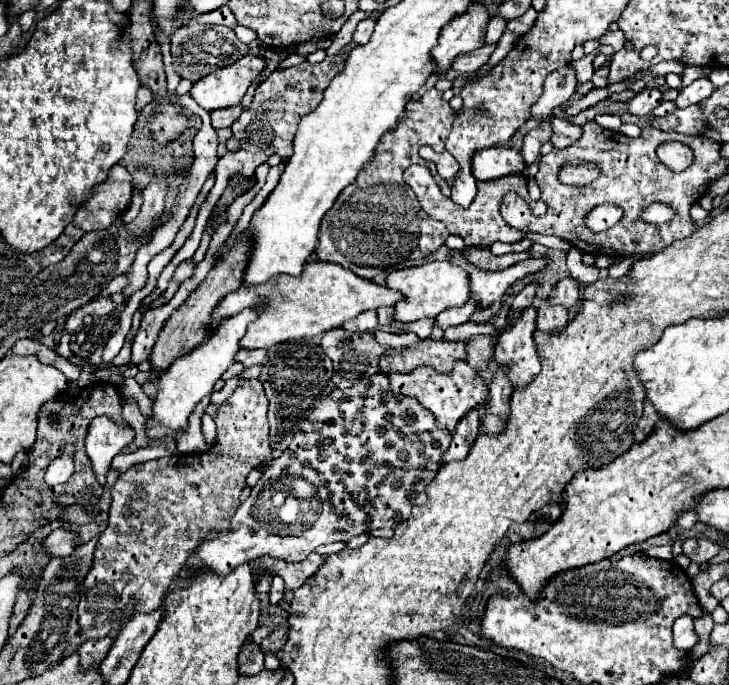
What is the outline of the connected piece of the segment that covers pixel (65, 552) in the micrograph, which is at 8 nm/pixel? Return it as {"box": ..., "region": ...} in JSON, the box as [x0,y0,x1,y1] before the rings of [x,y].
{"box":[44,528,76,558],"region":[[[58,528],[58,530],[54,530],[54,532],[46,538],[44,548],[46,548],[48,552],[52,552],[52,556],[56,556],[56,558],[66,558],[66,556],[70,556],[70,554],[76,550],[76,548],[74,548],[74,538],[76,538],[74,532]]]}

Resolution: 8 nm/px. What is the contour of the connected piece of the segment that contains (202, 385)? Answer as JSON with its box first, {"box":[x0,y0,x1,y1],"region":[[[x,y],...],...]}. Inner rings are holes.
{"box":[148,308,258,442],"region":[[[248,308],[248,310],[242,310],[240,314],[224,320],[218,328],[218,332],[214,336],[208,336],[204,340],[202,346],[194,348],[188,356],[182,356],[178,358],[166,372],[164,376],[160,376],[158,380],[158,398],[154,400],[154,418],[148,420],[148,436],[150,436],[150,442],[170,434],[178,434],[180,430],[184,430],[188,426],[188,416],[192,414],[192,410],[196,408],[196,404],[212,392],[214,388],[214,382],[220,380],[220,376],[226,372],[228,366],[234,364],[234,356],[236,352],[240,350],[238,342],[240,338],[246,334],[246,326],[248,322],[256,320],[258,312]]]}

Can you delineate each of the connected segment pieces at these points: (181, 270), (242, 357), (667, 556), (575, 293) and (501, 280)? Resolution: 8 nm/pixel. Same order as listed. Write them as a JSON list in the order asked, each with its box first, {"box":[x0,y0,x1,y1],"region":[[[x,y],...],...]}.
[{"box":[172,260,194,284],"region":[[[186,260],[186,262],[182,262],[182,264],[176,268],[176,272],[174,272],[174,278],[172,278],[172,280],[176,280],[176,282],[180,284],[180,282],[184,282],[186,278],[190,278],[190,276],[192,276],[192,272],[194,272],[194,264],[192,264],[190,260]]]},{"box":[236,350,266,366],"region":[[[240,350],[236,362],[244,364],[244,366],[264,364],[266,362],[266,350]]]},{"box":[646,544,674,560],"region":[[[664,544],[664,546],[656,546],[656,548],[648,548],[646,556],[650,558],[658,558],[658,560],[674,560],[672,556],[672,544]]]},{"box":[548,278,580,310],"region":[[[564,278],[548,296],[548,302],[554,306],[564,306],[574,310],[580,302],[580,284],[574,278]]]},{"box":[448,250,548,308],"region":[[[452,250],[448,254],[448,260],[452,260],[452,264],[464,268],[470,276],[470,290],[472,294],[476,294],[480,298],[480,308],[486,308],[490,306],[494,300],[502,298],[506,294],[506,288],[510,284],[514,284],[516,280],[522,280],[530,274],[538,274],[542,272],[546,266],[548,266],[548,260],[546,258],[530,258],[530,260],[524,260],[524,262],[518,262],[502,272],[484,272],[480,268],[476,268],[474,264],[470,264],[466,258],[464,258],[464,252],[462,250]]]}]

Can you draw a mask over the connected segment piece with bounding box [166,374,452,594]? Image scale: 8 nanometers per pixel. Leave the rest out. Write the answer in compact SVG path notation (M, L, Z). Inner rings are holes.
M386 374L358 380L348 390L334 388L328 398L306 420L300 422L300 430L294 434L290 446L262 474L248 500L238 506L230 528L204 536L200 548L188 556L182 572L170 584L166 594L188 586L186 578L198 576L206 568L218 576L226 576L236 566L262 556L272 556L294 564L304 560L322 544L348 542L350 538L376 528L394 528L400 520L408 518L412 506L426 502L424 490L436 476L440 458L448 450L450 440L450 432L438 430L436 418L424 406L420 406L416 398L396 396L390 390ZM298 482L302 484L304 492L302 488L298 492L298 486L294 488Z

